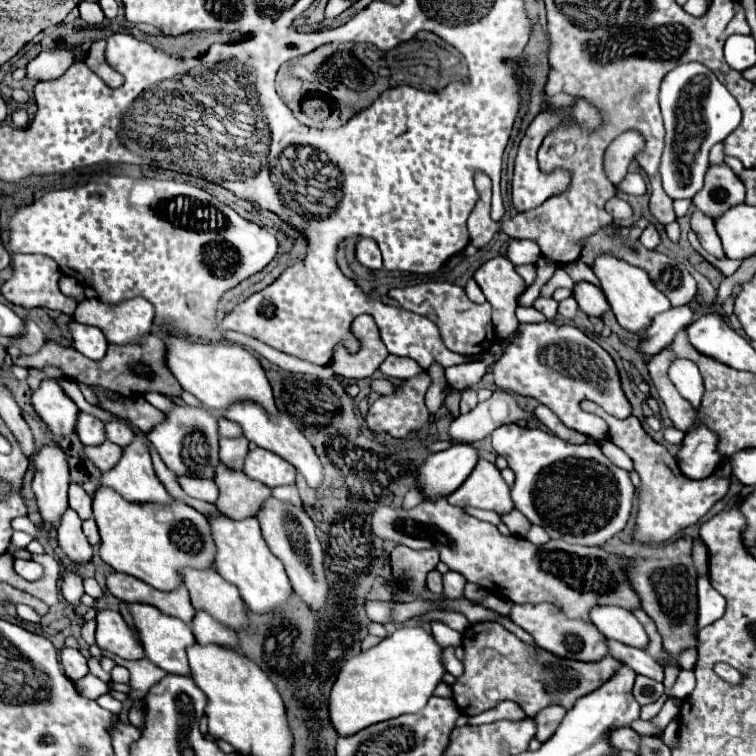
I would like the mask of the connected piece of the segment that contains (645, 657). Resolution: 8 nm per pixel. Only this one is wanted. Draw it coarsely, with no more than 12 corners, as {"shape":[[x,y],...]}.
{"shape":[[608,640],[614,658],[664,682],[664,668],[648,652]]}

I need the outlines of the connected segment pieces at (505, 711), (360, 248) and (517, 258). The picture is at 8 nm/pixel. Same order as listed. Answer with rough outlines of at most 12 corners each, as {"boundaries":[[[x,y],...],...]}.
{"boundaries":[[[506,700],[492,710],[472,716],[468,724],[524,720],[518,704]],[[360,238],[356,258],[362,266],[382,268],[380,248],[370,238]],[[510,240],[512,264],[536,264],[540,250],[534,240]]]}

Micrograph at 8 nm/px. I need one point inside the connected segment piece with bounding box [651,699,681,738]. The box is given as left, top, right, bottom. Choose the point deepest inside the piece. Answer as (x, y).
(670, 710)

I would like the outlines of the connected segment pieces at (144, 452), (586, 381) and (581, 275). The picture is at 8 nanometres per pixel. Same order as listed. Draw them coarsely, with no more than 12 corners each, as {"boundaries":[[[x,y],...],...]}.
{"boundaries":[[[140,434],[100,484],[128,502],[170,502]],[[520,324],[492,368],[588,436],[632,406],[610,354],[572,324]],[[580,259],[566,264],[574,282],[586,280],[598,286],[592,269]]]}

